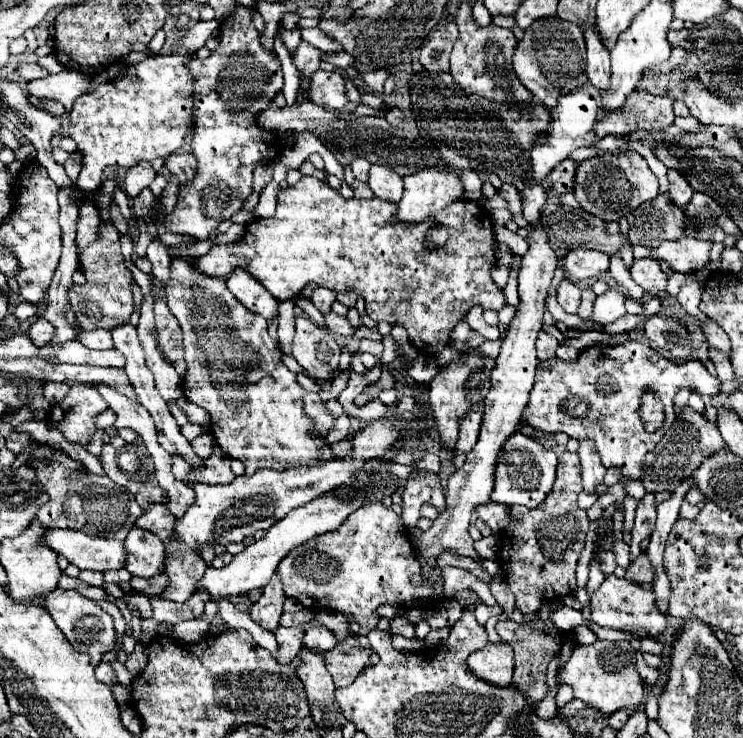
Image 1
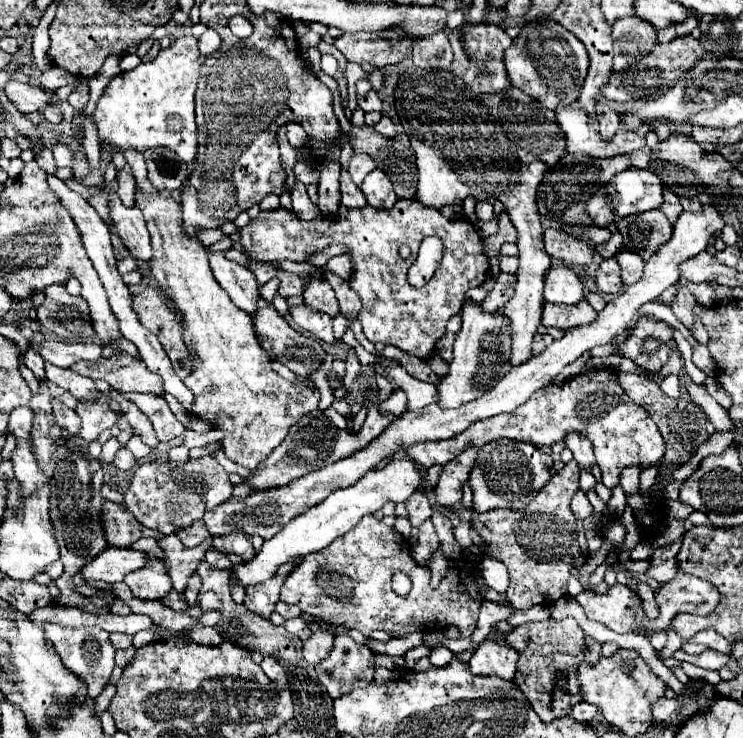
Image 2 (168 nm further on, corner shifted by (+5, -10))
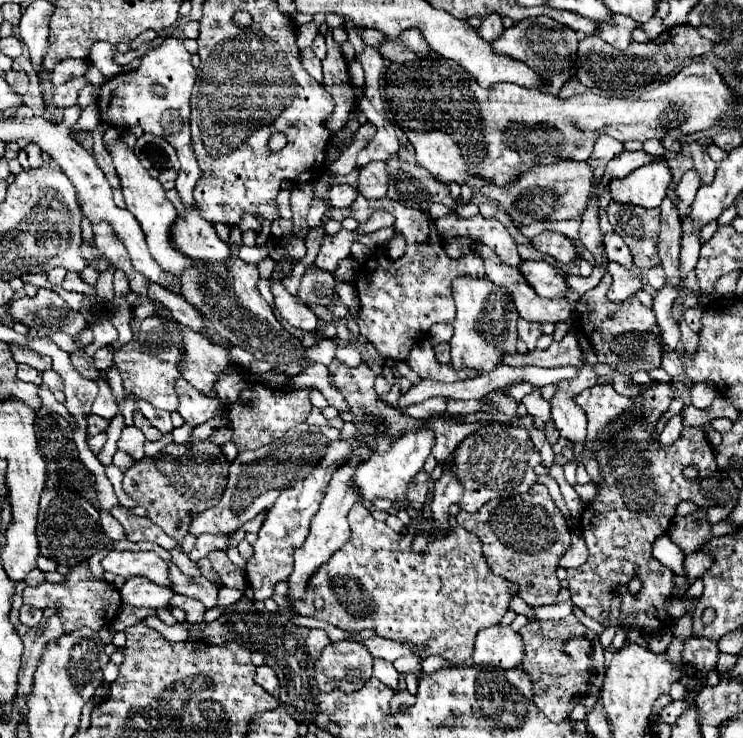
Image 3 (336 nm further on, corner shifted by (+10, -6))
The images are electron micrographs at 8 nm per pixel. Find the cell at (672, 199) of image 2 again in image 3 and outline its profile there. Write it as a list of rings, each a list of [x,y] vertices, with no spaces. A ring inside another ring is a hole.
[[[664,198],[660,204],[662,212],[662,226],[660,226],[660,236],[658,236],[658,252],[662,260],[662,268],[666,272],[666,284],[678,288],[682,282],[680,276],[680,218],[678,218],[678,208]]]

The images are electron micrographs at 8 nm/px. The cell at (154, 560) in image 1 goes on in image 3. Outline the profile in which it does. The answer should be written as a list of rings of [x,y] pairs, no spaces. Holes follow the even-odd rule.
[[[130,576],[120,588],[120,596],[124,604],[146,606],[146,608],[166,608],[174,592],[168,586],[160,586],[144,576]]]

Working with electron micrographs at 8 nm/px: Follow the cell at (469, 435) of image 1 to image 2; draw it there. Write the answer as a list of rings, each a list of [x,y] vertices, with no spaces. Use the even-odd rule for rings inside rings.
[[[469,446],[463,454],[459,454],[453,462],[447,462],[443,466],[439,484],[435,486],[435,500],[443,508],[453,508],[463,498],[463,486],[469,478],[469,470],[473,468],[473,462],[477,458],[477,450]]]

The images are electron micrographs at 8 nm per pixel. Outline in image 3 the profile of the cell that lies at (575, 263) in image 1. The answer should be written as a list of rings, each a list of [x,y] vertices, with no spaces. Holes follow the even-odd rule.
[[[610,262],[610,276],[612,276],[612,286],[608,290],[608,298],[612,302],[622,302],[628,300],[636,290],[642,288],[636,272],[626,270],[624,266]]]

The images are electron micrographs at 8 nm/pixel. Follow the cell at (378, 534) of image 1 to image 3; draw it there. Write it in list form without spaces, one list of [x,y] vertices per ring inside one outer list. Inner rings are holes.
[[[360,502],[352,506],[348,522],[352,530],[350,540],[310,576],[304,598],[294,602],[294,610],[302,616],[314,616],[318,620],[330,622],[342,630],[360,632],[364,628],[372,628],[382,638],[426,644],[428,650],[420,654],[420,658],[440,654],[450,660],[452,666],[466,664],[466,660],[472,656],[476,634],[486,626],[500,624],[502,616],[508,610],[510,596],[516,592],[516,586],[512,586],[512,582],[492,574],[492,570],[484,562],[480,540],[464,528],[452,528],[440,534],[434,530],[432,520],[420,524],[410,522],[406,532],[398,534],[388,528],[386,522],[374,520]],[[422,530],[428,530],[432,534],[432,544],[426,548],[426,552],[416,554],[412,552],[410,542],[412,536]]]

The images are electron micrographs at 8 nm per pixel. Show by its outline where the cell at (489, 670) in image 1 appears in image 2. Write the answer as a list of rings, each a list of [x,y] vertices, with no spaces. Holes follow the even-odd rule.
[[[485,640],[473,654],[469,668],[477,676],[499,676],[505,680],[513,680],[517,672],[517,658],[517,650],[507,642]]]

